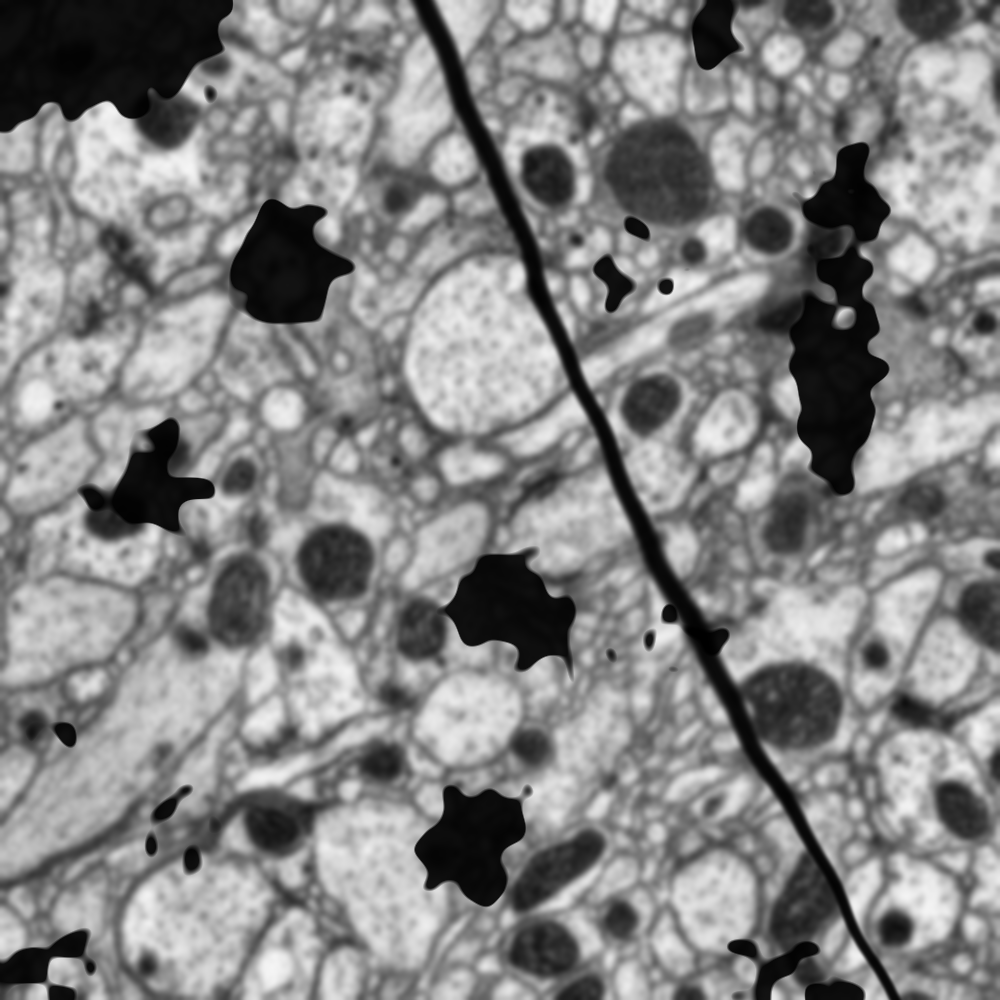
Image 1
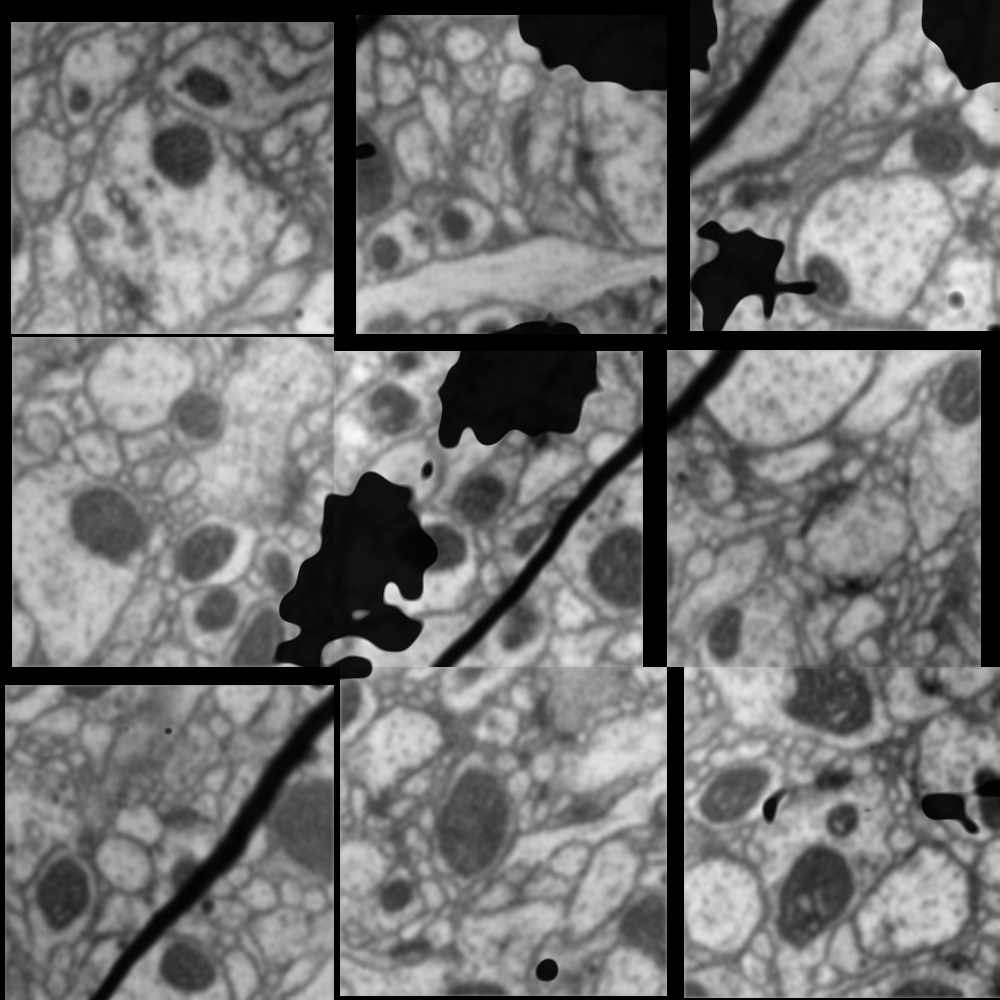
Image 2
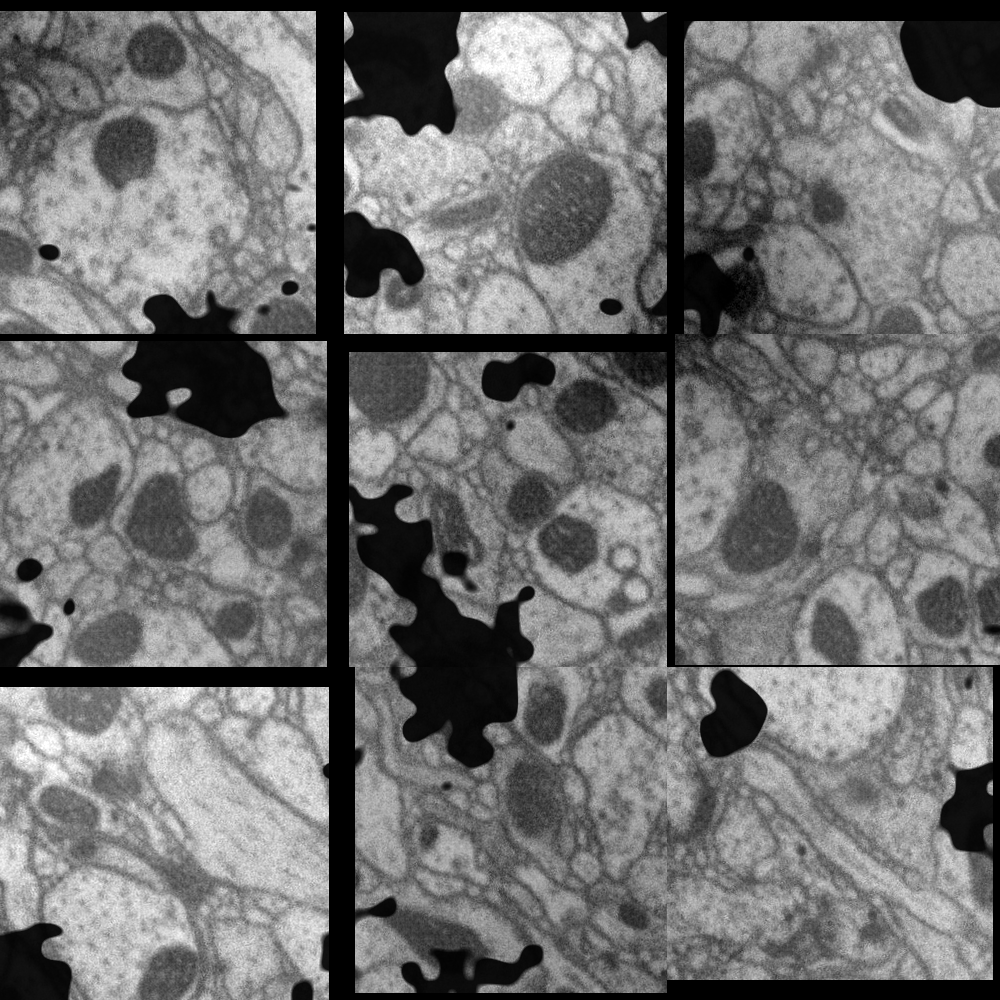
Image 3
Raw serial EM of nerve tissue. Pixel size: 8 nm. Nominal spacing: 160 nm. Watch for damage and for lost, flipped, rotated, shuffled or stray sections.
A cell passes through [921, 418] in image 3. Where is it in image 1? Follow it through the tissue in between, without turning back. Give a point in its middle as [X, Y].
[704, 90]

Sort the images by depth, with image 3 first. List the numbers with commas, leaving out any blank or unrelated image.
3, 2, 1

